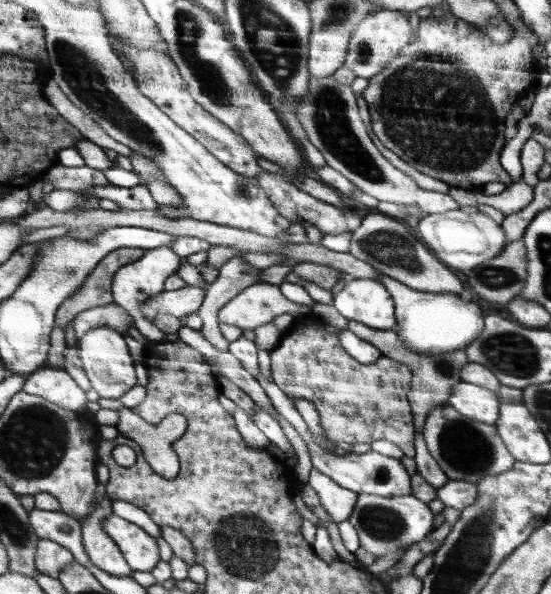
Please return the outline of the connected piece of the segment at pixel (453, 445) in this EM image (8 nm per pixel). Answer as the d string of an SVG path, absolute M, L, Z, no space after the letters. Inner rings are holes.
M449 405L438 406L429 412L422 436L433 459L449 480L476 485L488 475L499 475L508 471L517 460L494 425L469 419Z

